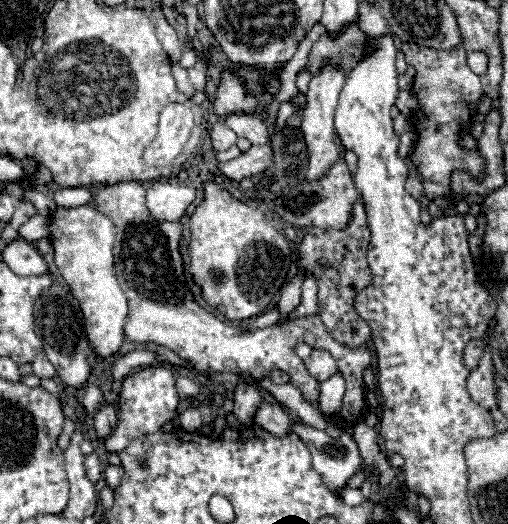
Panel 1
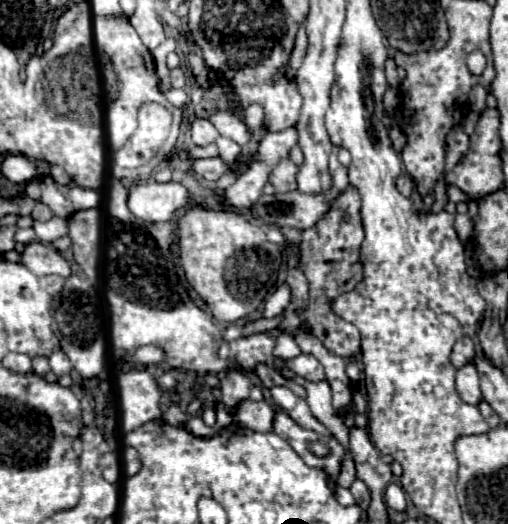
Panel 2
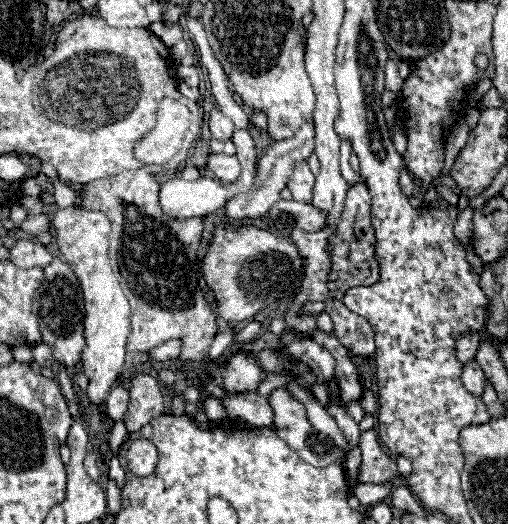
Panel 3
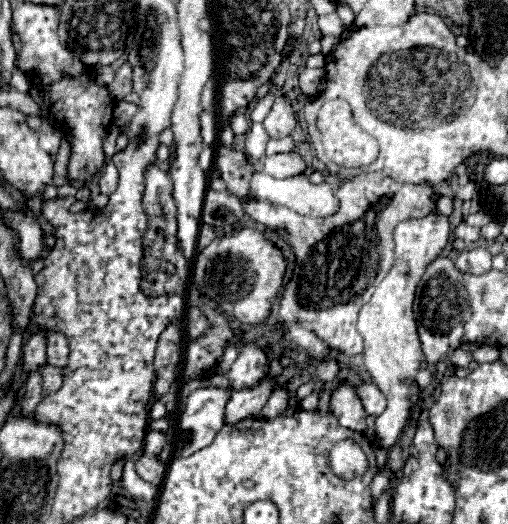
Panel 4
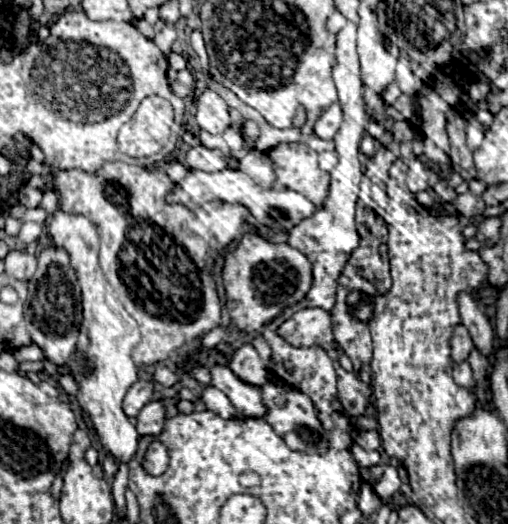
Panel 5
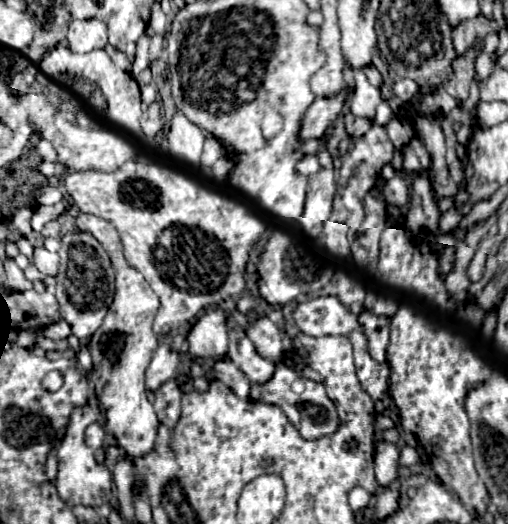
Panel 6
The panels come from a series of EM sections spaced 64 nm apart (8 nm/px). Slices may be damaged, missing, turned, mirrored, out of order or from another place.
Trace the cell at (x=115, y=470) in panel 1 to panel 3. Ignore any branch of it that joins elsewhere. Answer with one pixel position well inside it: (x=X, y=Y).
(x=114, y=495)

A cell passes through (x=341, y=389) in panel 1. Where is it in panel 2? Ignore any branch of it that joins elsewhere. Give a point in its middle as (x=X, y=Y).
(x=318, y=395)

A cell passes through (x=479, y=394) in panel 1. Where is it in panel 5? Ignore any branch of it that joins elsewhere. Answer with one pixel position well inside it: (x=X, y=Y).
(x=463, y=373)

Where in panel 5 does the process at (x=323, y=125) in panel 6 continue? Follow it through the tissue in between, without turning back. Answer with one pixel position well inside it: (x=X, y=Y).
(x=325, y=129)

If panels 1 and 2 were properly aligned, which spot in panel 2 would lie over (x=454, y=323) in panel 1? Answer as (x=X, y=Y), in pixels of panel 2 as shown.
(x=444, y=323)

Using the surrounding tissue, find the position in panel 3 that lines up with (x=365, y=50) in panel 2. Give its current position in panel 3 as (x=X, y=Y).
(x=365, y=47)

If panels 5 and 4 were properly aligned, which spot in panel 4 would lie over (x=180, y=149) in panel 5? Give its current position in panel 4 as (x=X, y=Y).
(x=314, y=158)

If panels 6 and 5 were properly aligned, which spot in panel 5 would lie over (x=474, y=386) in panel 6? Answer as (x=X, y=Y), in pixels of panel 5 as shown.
(x=453, y=409)

